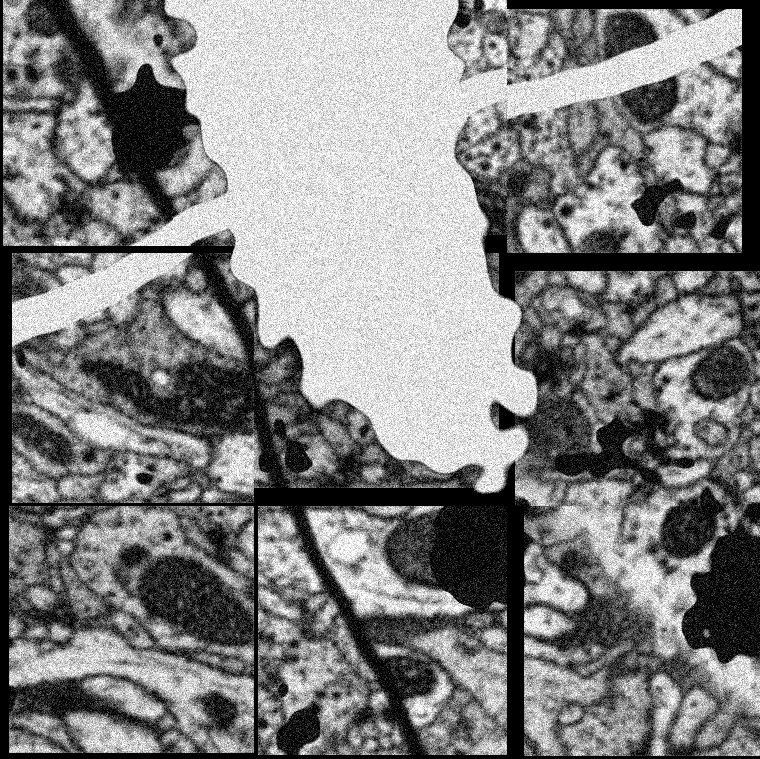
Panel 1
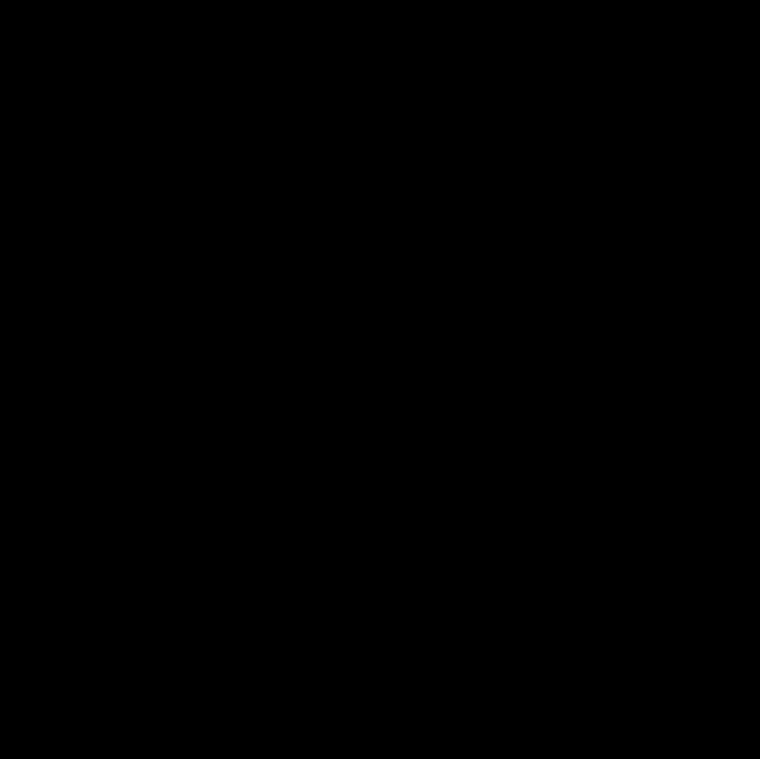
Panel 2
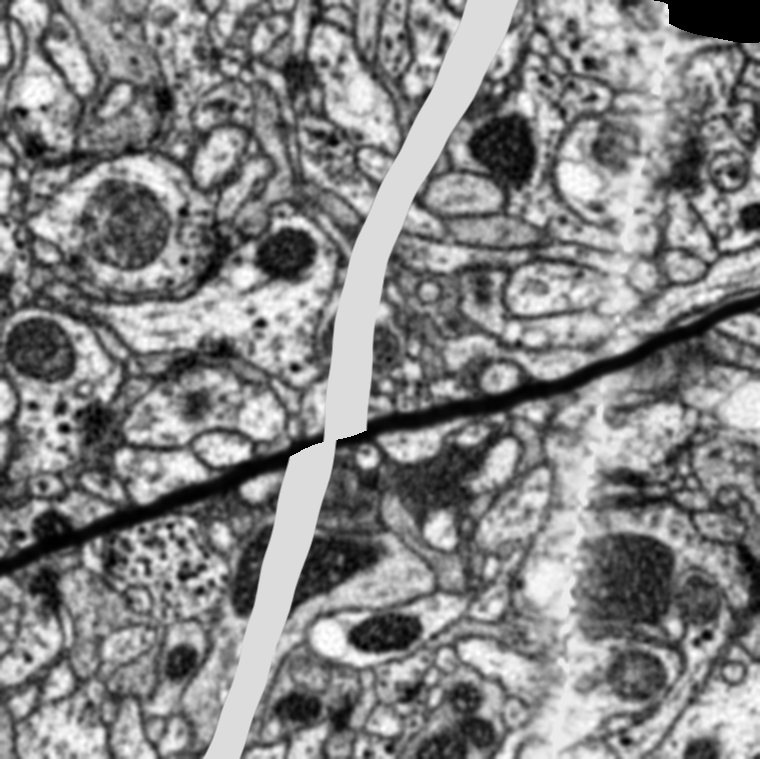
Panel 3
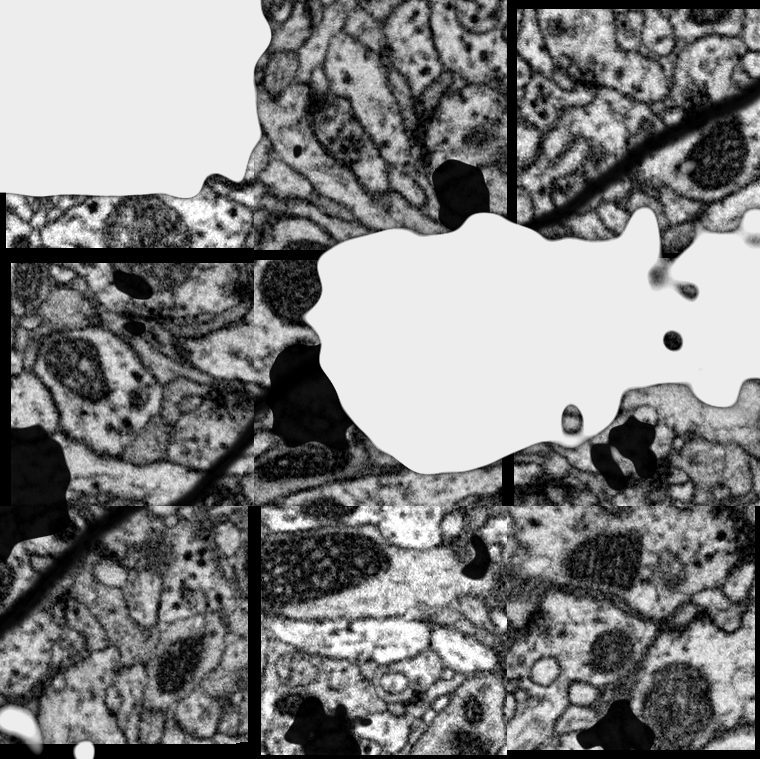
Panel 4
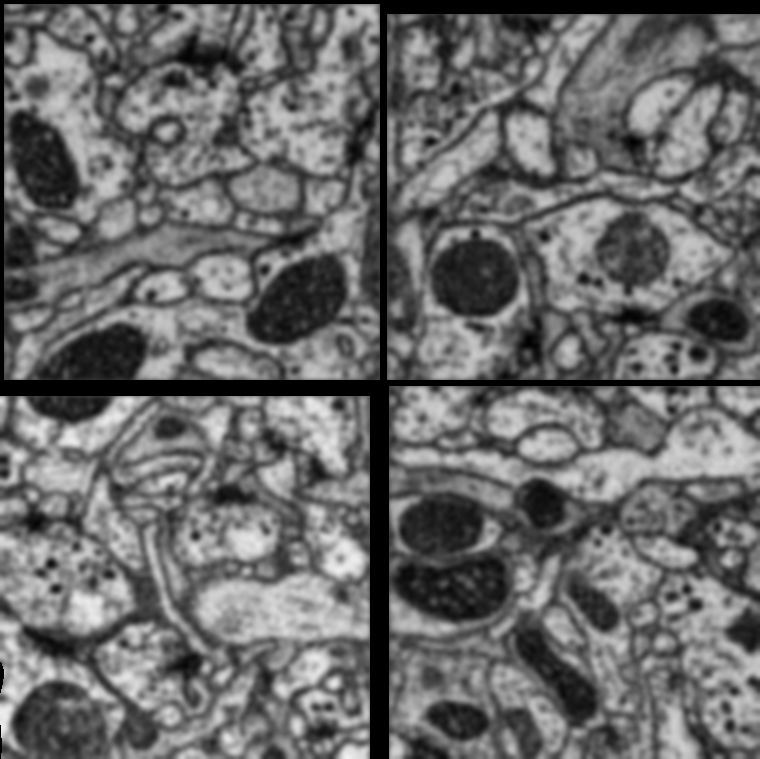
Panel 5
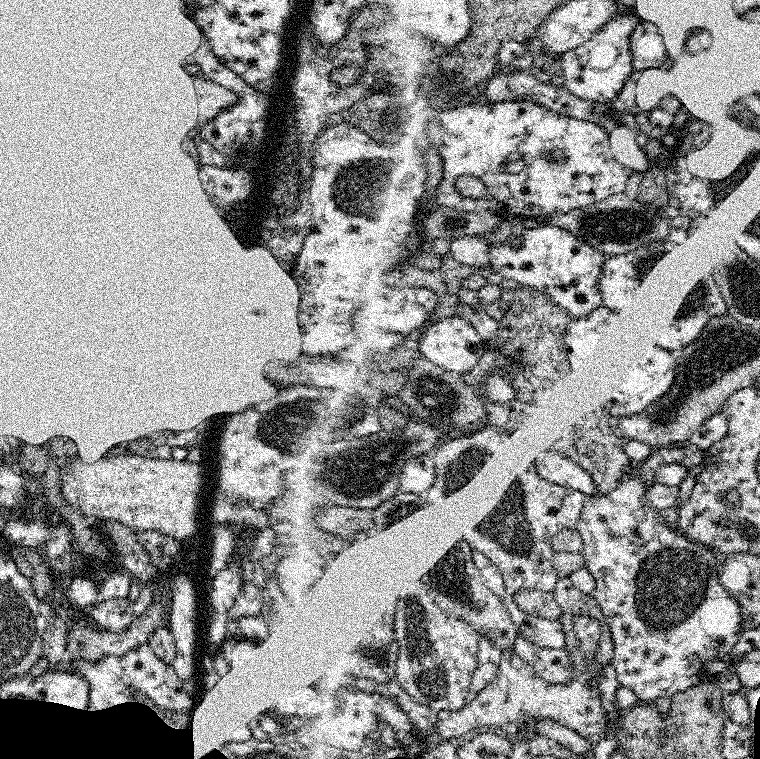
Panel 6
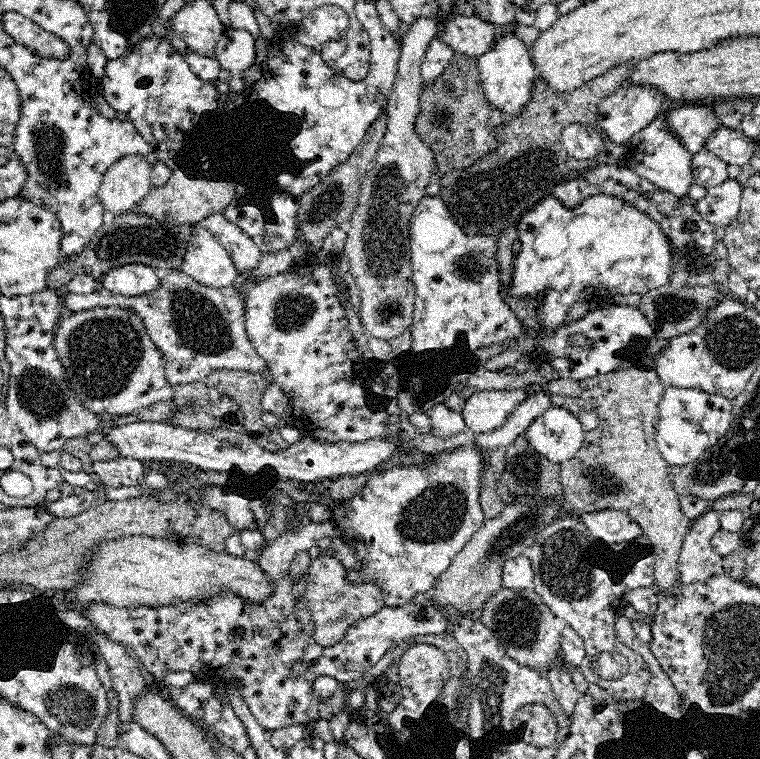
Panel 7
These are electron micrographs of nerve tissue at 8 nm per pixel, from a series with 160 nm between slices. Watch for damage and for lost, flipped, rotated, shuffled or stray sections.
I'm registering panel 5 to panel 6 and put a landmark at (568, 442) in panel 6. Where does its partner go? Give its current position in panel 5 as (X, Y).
(643, 510)

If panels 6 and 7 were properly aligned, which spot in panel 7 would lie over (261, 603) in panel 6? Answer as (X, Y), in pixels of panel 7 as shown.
(384, 692)

